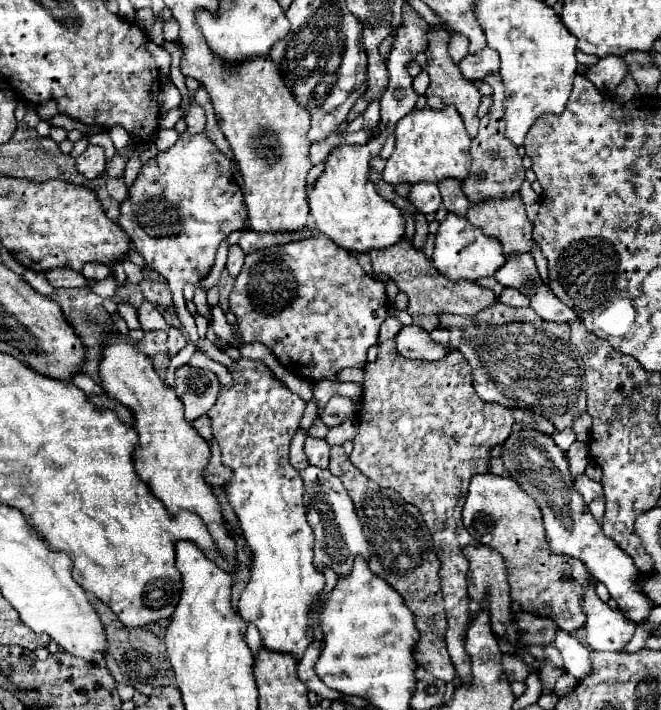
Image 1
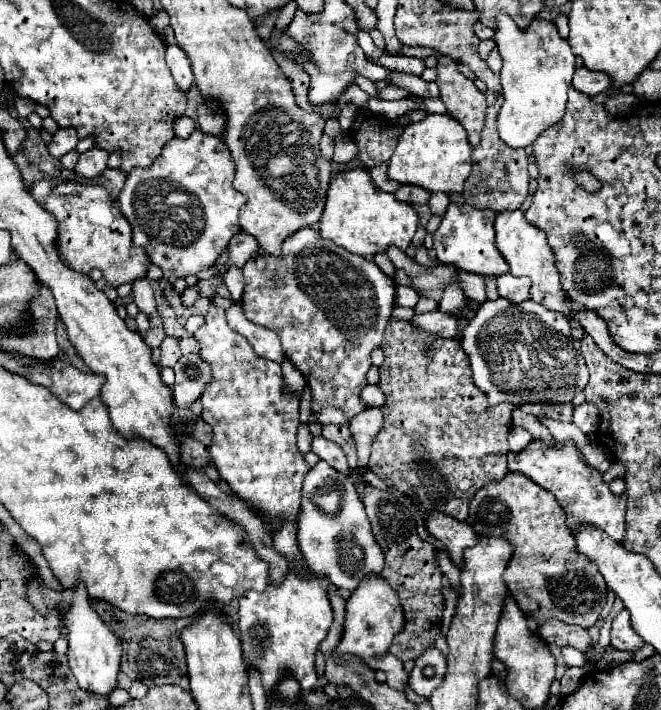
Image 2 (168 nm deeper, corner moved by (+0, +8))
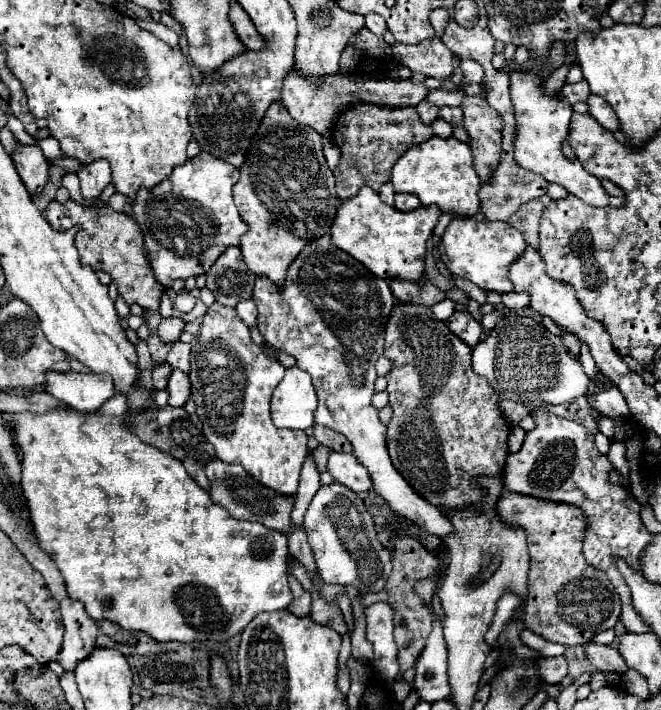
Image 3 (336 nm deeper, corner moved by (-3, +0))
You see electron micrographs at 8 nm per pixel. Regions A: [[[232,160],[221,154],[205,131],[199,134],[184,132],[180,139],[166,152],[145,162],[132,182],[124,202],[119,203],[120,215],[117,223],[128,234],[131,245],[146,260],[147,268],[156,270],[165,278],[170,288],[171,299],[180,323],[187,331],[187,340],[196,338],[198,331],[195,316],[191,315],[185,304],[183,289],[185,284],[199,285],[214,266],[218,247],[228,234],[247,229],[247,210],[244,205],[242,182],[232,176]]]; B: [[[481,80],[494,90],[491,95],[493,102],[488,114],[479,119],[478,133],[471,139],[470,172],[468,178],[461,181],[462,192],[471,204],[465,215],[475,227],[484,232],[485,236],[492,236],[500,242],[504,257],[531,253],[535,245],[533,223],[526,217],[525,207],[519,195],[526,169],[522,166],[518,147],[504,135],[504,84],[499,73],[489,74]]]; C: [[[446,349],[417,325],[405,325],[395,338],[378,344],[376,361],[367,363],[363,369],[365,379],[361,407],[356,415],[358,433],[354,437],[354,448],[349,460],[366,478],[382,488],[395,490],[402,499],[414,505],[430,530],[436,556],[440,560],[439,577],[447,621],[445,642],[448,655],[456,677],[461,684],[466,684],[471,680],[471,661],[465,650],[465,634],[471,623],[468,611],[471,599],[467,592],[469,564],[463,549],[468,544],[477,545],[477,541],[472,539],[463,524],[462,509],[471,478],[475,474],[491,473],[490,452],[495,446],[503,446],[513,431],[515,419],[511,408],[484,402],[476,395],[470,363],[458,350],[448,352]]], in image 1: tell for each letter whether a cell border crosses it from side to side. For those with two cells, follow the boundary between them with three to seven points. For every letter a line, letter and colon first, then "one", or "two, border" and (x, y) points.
A: one
B: two, border (518, 193), (512, 197), (488, 199), (471, 205)
C: two, border (393, 338), (397, 351), (410, 359), (434, 360), (442, 357), (447, 351)

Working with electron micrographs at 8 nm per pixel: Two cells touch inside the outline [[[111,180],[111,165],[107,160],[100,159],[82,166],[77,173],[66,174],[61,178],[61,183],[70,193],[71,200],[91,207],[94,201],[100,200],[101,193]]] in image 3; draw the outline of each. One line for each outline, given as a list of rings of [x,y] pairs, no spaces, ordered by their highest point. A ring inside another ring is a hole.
[[[100,159],[82,166],[76,173],[82,197],[88,202],[100,200],[101,193],[112,180],[112,168],[107,160]]]
[[[70,172],[69,174],[63,176],[63,178],[61,178],[61,183],[62,183],[62,187],[65,187],[70,193],[71,200],[78,202],[84,207],[93,206],[93,202],[88,202],[85,200],[85,198],[82,197],[80,182],[75,172],[73,173]]]

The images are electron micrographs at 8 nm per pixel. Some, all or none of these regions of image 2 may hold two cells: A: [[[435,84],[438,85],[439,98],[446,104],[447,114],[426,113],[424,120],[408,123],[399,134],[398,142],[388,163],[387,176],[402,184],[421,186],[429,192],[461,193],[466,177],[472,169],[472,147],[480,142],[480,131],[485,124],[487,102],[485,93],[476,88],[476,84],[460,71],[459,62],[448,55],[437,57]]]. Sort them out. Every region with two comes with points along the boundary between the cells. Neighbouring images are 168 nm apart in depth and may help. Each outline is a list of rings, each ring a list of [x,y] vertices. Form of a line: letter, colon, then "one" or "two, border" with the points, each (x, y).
A: two, border (447, 114), (449, 113), (464, 128), (467, 140), (472, 146)

